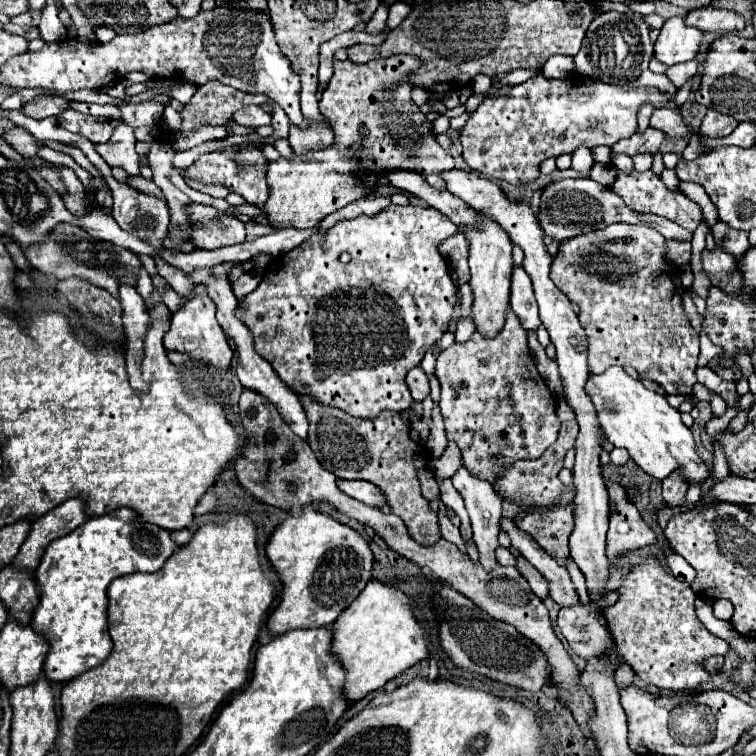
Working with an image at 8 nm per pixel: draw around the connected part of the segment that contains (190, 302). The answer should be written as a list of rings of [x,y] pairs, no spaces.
[[[196,285],[192,295],[184,295],[180,309],[172,313],[172,323],[170,329],[164,335],[164,347],[166,349],[176,349],[180,353],[188,353],[192,359],[200,359],[208,365],[214,365],[218,369],[228,369],[232,361],[232,349],[228,345],[228,339],[222,331],[222,327],[216,321],[214,315],[214,301],[208,297],[206,287]]]

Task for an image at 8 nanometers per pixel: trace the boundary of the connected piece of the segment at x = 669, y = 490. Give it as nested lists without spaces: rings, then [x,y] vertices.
[[[676,469],[668,479],[662,481],[662,495],[664,495],[664,503],[668,505],[682,505],[684,497],[688,491],[688,481],[684,477],[684,469]]]

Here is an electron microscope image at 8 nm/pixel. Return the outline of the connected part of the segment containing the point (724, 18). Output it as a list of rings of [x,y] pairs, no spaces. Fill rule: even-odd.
[[[694,9],[688,13],[686,23],[692,27],[702,27],[704,31],[742,31],[746,27],[746,19],[734,11],[724,9]]]

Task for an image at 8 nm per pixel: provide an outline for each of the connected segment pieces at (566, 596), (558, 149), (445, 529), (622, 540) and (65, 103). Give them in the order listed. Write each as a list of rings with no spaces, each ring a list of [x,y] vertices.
[[[502,519],[500,531],[508,533],[512,547],[518,549],[542,573],[542,577],[548,581],[550,597],[558,605],[566,607],[566,605],[578,603],[578,593],[574,589],[574,583],[572,583],[566,567],[558,565],[556,559],[552,559],[528,533],[516,529],[516,523],[512,519]]]
[[[542,75],[528,79],[512,87],[512,91],[504,97],[484,99],[480,107],[472,113],[468,123],[462,127],[462,157],[470,165],[470,169],[486,175],[488,179],[504,179],[512,185],[534,181],[540,173],[540,163],[548,157],[558,157],[562,153],[572,153],[580,145],[596,147],[596,145],[614,145],[624,137],[632,137],[638,131],[636,113],[644,103],[650,103],[654,109],[678,109],[678,103],[672,95],[660,91],[658,87],[636,87],[626,89],[620,85],[590,81],[588,85],[574,79],[546,79]]]
[[[439,500],[439,510],[438,510],[438,519],[439,519],[439,526],[440,526],[440,533],[441,535],[447,540],[455,545],[462,551],[462,553],[467,554],[466,544],[461,537],[460,530],[456,527],[451,520],[445,516],[445,511],[447,507],[445,504]]]
[[[606,477],[604,483],[610,495],[610,503],[614,503],[614,511],[610,515],[608,545],[606,545],[606,555],[614,563],[616,555],[654,543],[656,535],[640,517],[636,505],[628,501],[624,487],[610,477]]]
[[[48,95],[48,97],[38,97],[30,103],[26,103],[22,107],[22,111],[28,115],[28,117],[34,117],[34,119],[46,119],[50,115],[60,115],[62,111],[70,109],[70,99],[66,97],[60,97],[60,95]]]

